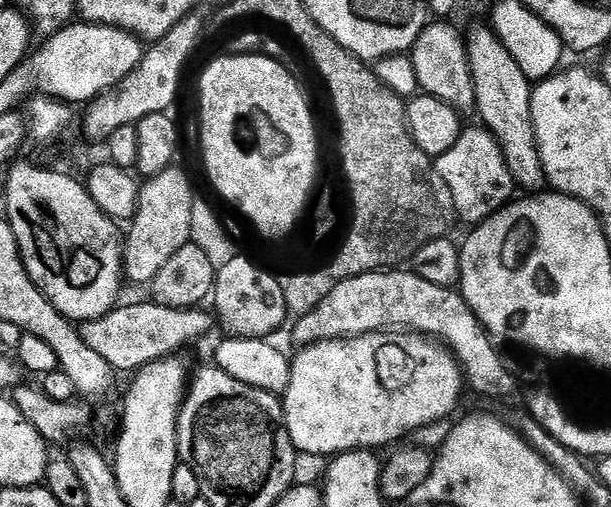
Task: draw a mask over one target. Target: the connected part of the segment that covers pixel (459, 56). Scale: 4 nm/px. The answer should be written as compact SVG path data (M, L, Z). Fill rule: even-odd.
M430 21L412 48L412 62L415 65L419 88L425 94L444 101L459 113L473 112L476 101L476 89L470 72L470 55L466 51L466 45L464 35L461 35L450 21Z

